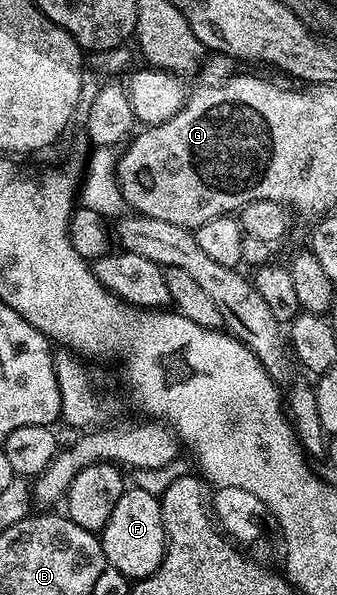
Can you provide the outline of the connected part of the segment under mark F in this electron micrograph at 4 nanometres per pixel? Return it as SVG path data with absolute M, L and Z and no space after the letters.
M135 487L125 488L122 499L114 507L114 512L99 534L102 551L110 563L122 576L139 579L154 575L164 558L164 528L160 498Z

